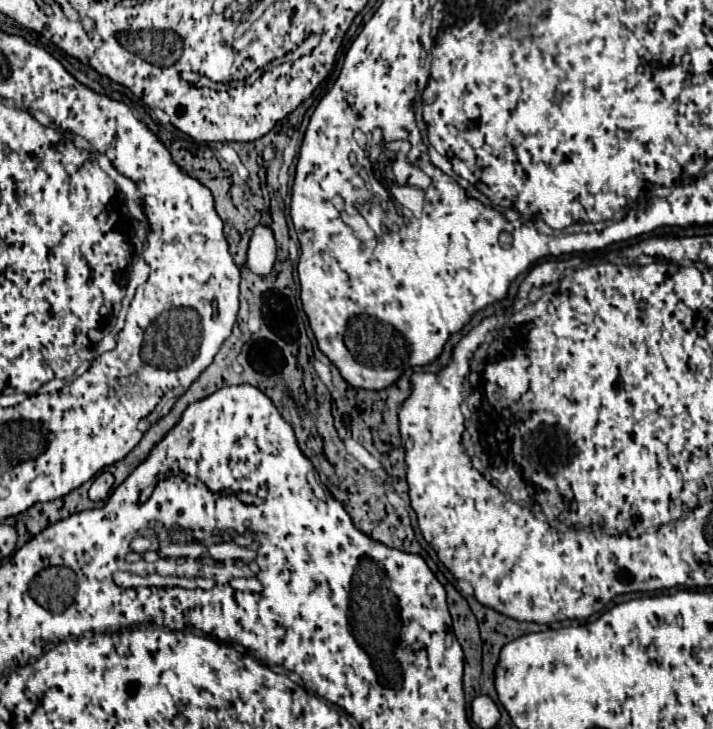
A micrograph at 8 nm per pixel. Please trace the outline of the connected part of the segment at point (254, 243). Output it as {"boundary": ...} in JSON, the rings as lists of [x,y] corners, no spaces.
{"boundary":[[[258,225],[252,231],[248,245],[248,259],[244,265],[248,265],[248,269],[252,269],[254,273],[270,273],[274,261],[276,261],[274,233],[270,227]]]}

